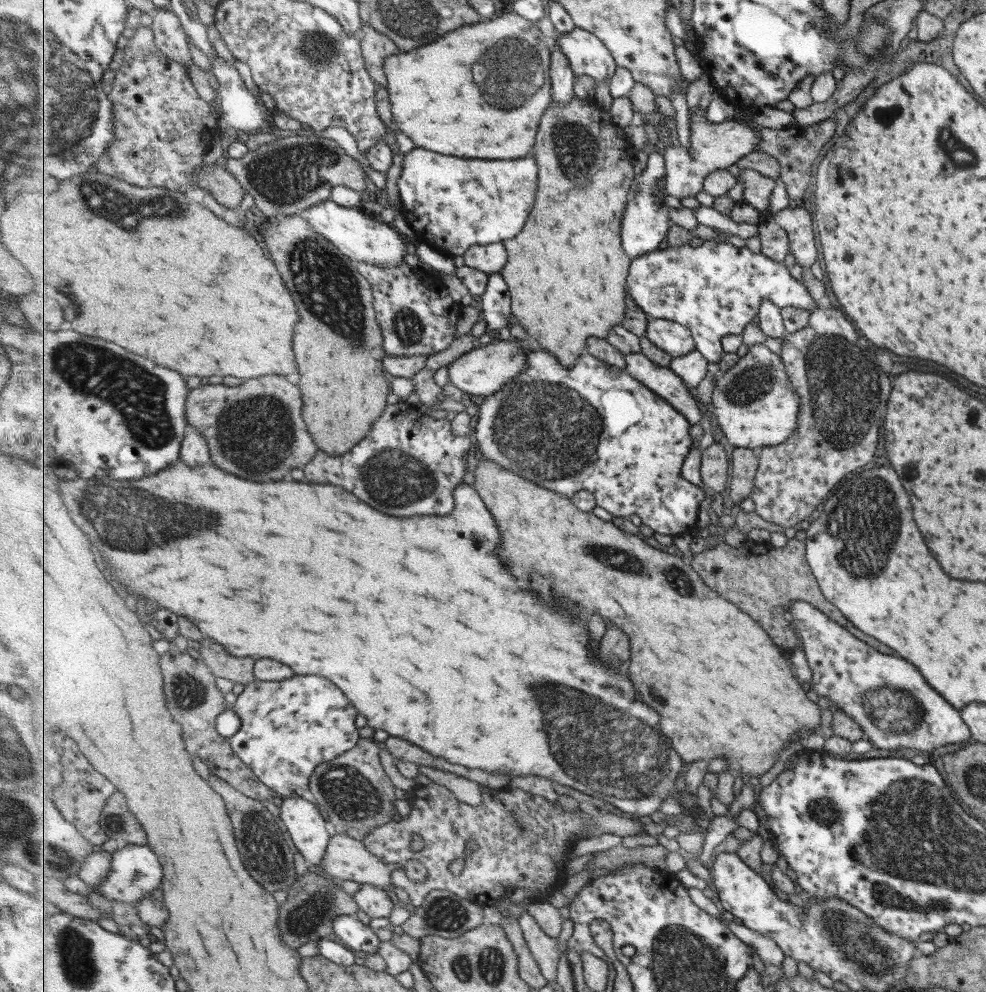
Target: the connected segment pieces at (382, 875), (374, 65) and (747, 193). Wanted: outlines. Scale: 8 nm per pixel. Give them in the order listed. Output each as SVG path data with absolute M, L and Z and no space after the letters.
M347 833L332 835L319 868L340 881L353 880L361 885L370 884L383 889L393 886L395 865L383 862L364 841Z
M363 23L363 38L361 39L364 61L375 82L387 86L387 75L384 60L388 56L397 54L399 46L385 34L377 32L373 26Z
M742 169L738 176L738 182L742 182L745 187L743 202L754 206L763 215L770 211L771 195L773 194L778 181L770 176L765 176L756 170Z

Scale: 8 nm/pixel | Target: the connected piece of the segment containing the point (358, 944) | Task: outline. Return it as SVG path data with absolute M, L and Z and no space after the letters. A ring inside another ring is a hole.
M339 915L335 920L335 935L351 949L361 950L366 954L378 954L381 940L374 930L365 926L354 915Z

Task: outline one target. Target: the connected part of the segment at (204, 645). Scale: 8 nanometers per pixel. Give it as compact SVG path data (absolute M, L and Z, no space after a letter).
M213 638L201 640L200 644L201 657L217 677L226 678L233 683L237 682L245 686L256 680L253 658L231 656L225 648L223 648L223 652L217 652L217 646L215 646L217 642Z

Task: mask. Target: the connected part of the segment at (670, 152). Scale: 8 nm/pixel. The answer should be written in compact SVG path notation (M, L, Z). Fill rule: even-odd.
M701 106L690 123L690 147L669 145L664 151L668 168L665 187L668 196L689 198L697 196L704 190L705 179L719 169L729 168L737 164L746 154L756 150L760 141L760 134L756 132L755 124L745 125L736 120L722 123L712 123L707 119L706 110Z

